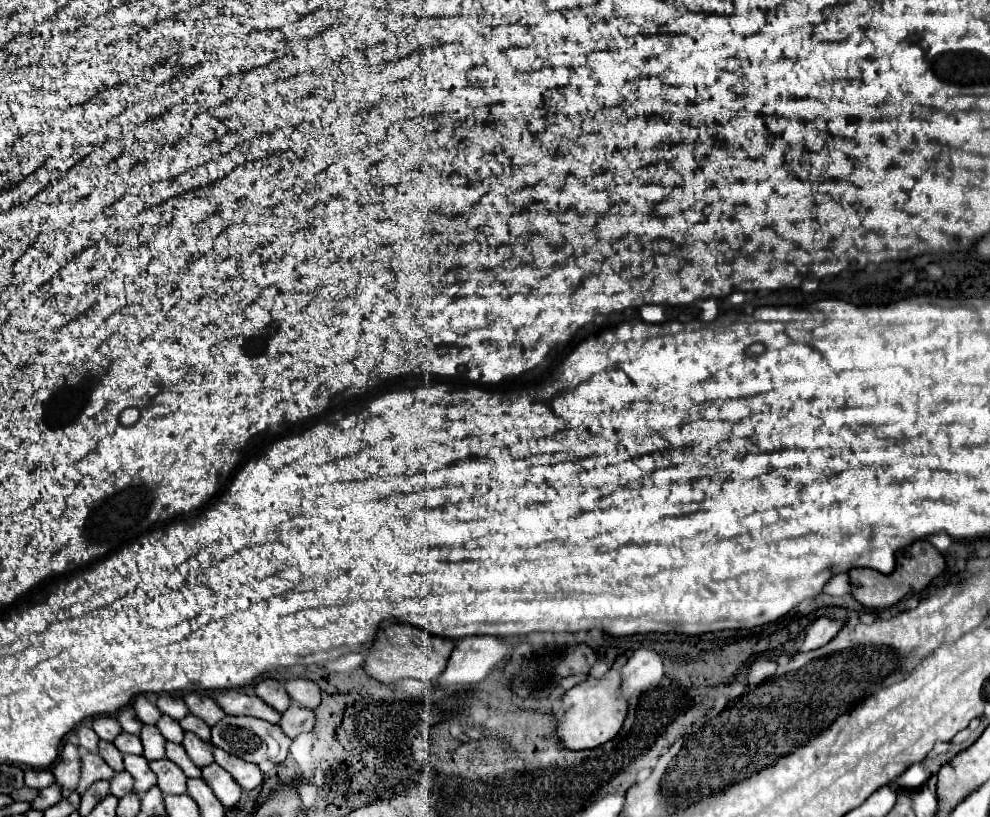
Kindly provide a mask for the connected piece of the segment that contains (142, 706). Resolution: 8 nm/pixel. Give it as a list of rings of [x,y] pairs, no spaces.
[[[137,696],[133,702],[133,708],[135,708],[135,712],[143,724],[157,724],[157,720],[161,718],[159,708],[155,704],[151,704],[147,700],[147,696]]]

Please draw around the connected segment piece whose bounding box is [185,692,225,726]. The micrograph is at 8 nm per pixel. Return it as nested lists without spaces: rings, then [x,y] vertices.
[[[197,692],[187,694],[185,696],[185,704],[187,704],[187,708],[189,708],[189,712],[193,716],[203,718],[209,726],[215,726],[225,716],[225,712],[221,710],[221,706],[217,706],[217,702],[213,698],[203,696],[203,694],[197,694]]]

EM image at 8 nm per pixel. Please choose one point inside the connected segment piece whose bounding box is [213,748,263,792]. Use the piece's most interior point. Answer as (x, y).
(248, 776)

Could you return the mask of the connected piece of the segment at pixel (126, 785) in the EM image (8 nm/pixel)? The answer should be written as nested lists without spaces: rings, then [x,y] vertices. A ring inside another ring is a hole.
[[[119,772],[109,784],[111,784],[111,794],[117,798],[123,798],[125,794],[133,792],[133,778],[127,772]]]

